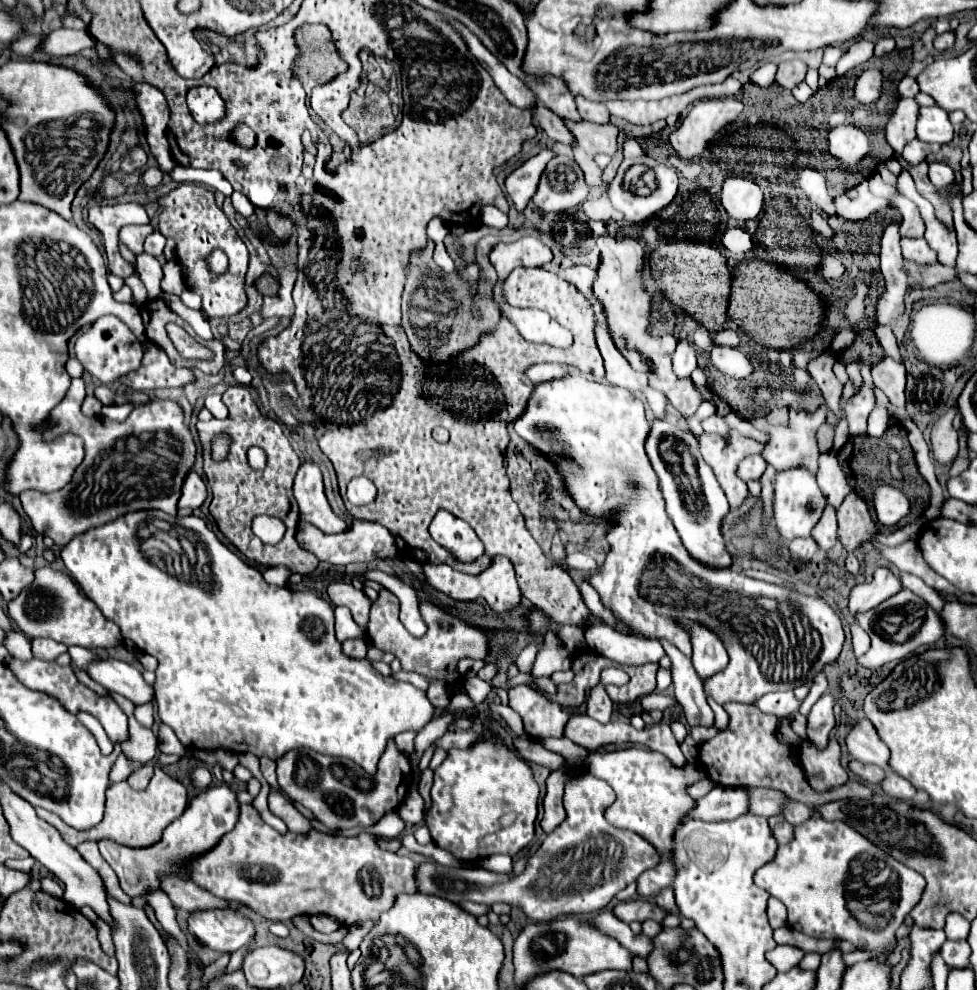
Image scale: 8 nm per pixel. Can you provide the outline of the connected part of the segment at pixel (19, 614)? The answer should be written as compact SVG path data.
M44 566L36 570L34 582L22 590L22 594L8 602L10 620L28 634L30 638L52 638L66 646L82 646L82 648L110 648L122 644L120 628L104 618L104 614L92 604L70 576Z

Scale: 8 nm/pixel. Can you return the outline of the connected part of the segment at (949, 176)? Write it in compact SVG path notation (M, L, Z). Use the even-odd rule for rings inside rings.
M930 162L928 164L928 178L938 188L946 188L950 182L956 180L952 168L948 164L942 164L942 162Z

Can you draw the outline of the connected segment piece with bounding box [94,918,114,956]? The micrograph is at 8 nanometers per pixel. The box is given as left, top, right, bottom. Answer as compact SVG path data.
M96 920L94 922L96 928L98 928L98 940L100 940L100 946L102 950L108 954L108 956L114 956L114 946L112 946L112 938L110 938L110 926L104 922L104 920Z

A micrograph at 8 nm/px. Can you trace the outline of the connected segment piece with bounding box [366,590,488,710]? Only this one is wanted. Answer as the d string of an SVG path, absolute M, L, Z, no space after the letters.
M382 590L378 600L372 604L370 622L366 626L368 638L372 638L372 644L376 648L380 648L382 652L394 654L400 660L404 670L418 672L422 676L428 676L428 678L436 680L436 682L430 684L426 694L428 694L428 700L436 706L436 710L442 710L450 702L450 696L446 694L446 688L456 682L456 664L458 664L458 660L460 658L486 658L486 652L488 652L486 634L482 634L482 630L478 630L474 626L468 626L468 624L460 622L458 618L454 618L450 614L446 614L438 606L424 604L422 614L424 614L424 620L428 624L428 634L424 638L414 638L402 626L399 612L398 598L392 592Z

